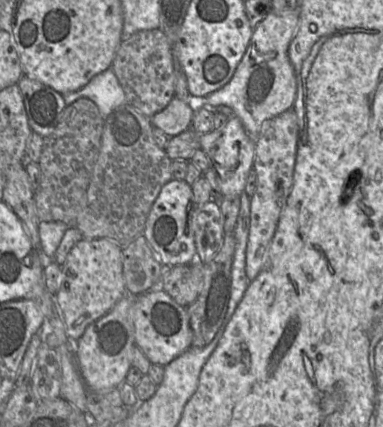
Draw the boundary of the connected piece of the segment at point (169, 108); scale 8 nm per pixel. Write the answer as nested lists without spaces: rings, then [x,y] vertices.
[[[174,96],[162,111],[150,117],[150,121],[154,128],[174,136],[191,128],[193,113],[194,110],[186,101]]]

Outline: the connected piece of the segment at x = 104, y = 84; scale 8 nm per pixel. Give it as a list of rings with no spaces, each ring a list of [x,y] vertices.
[[[112,69],[97,74],[81,89],[63,95],[67,106],[81,98],[90,99],[104,118],[127,103],[126,94]]]

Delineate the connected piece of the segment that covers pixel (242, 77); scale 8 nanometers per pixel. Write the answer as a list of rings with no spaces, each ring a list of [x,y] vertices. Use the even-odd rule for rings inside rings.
[[[300,5],[289,13],[270,12],[254,28],[249,46],[231,80],[205,97],[209,105],[230,107],[254,142],[260,138],[265,121],[293,107],[297,80],[288,57],[288,47],[299,25],[299,8]]]

